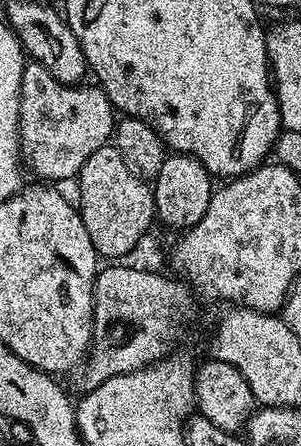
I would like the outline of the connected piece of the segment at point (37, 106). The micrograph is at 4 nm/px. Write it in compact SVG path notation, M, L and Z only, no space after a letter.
M34 61L24 66L19 94L19 151L30 174L40 175L40 180L74 180L89 156L108 146L117 112L102 87L87 86L57 81L45 65Z

